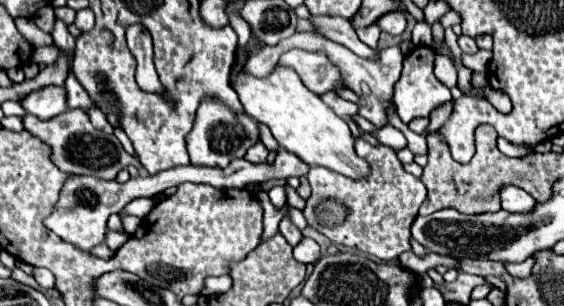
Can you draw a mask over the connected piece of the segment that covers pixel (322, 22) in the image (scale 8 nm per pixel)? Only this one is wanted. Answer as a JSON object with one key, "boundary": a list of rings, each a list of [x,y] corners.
{"boundary":[[[310,16],[310,20],[316,24],[316,28],[322,36],[326,36],[332,42],[346,46],[356,56],[370,58],[370,60],[378,58],[378,50],[362,44],[360,38],[356,36],[356,30],[350,26],[350,22],[346,18],[340,18],[340,16]]]}

